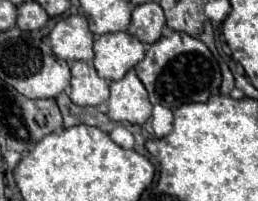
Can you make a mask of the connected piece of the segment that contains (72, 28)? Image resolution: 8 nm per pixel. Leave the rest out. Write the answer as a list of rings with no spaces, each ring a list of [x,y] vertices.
[[[69,16],[55,24],[49,34],[51,50],[55,56],[71,60],[93,60],[93,34],[85,16]]]

